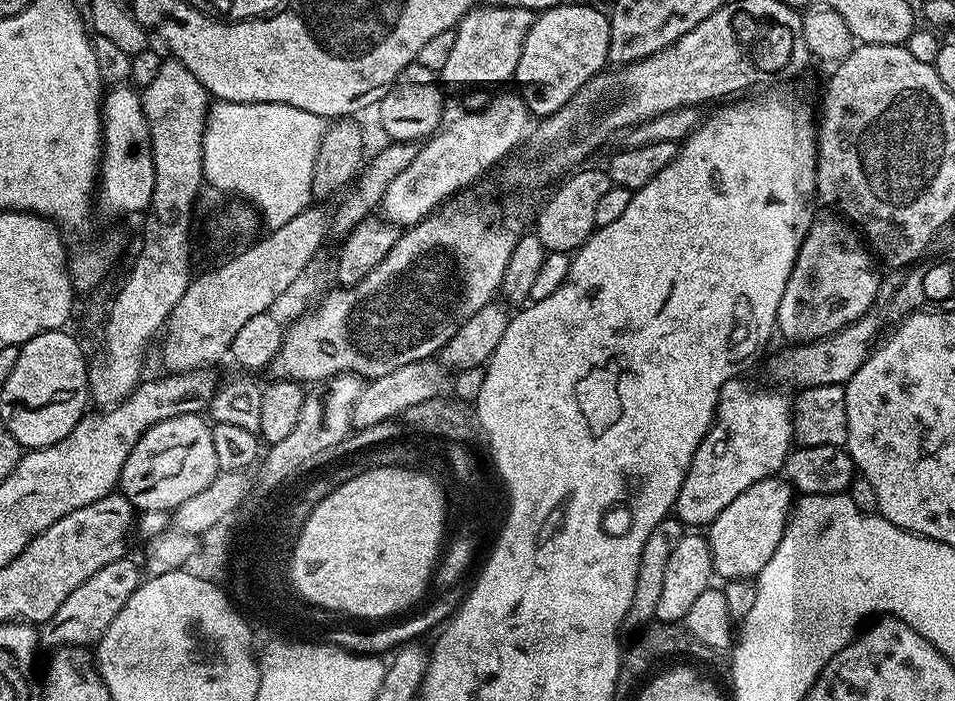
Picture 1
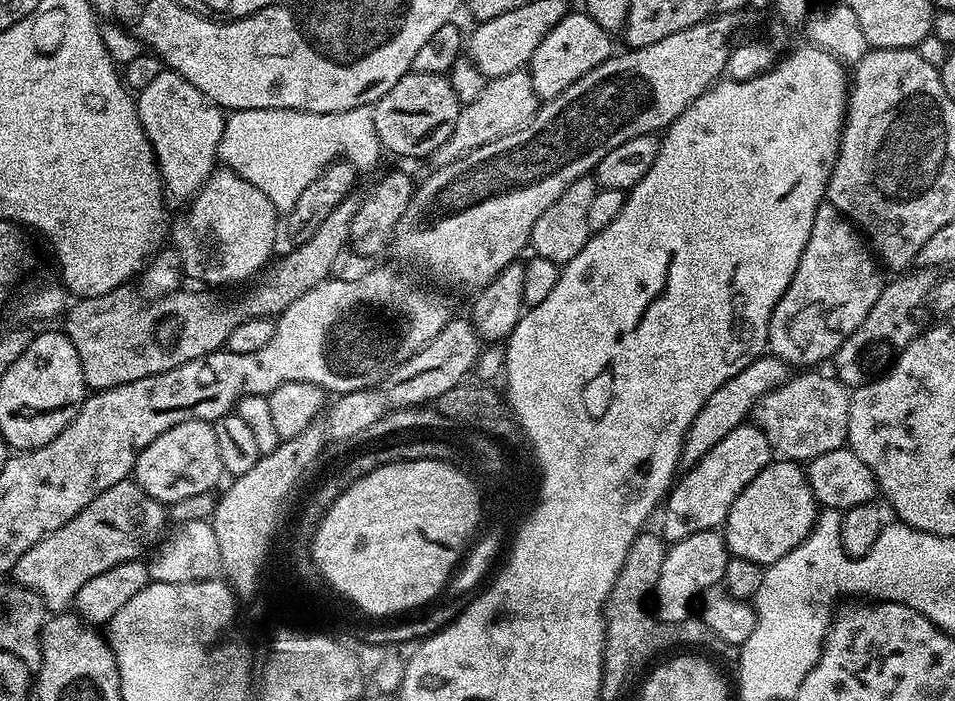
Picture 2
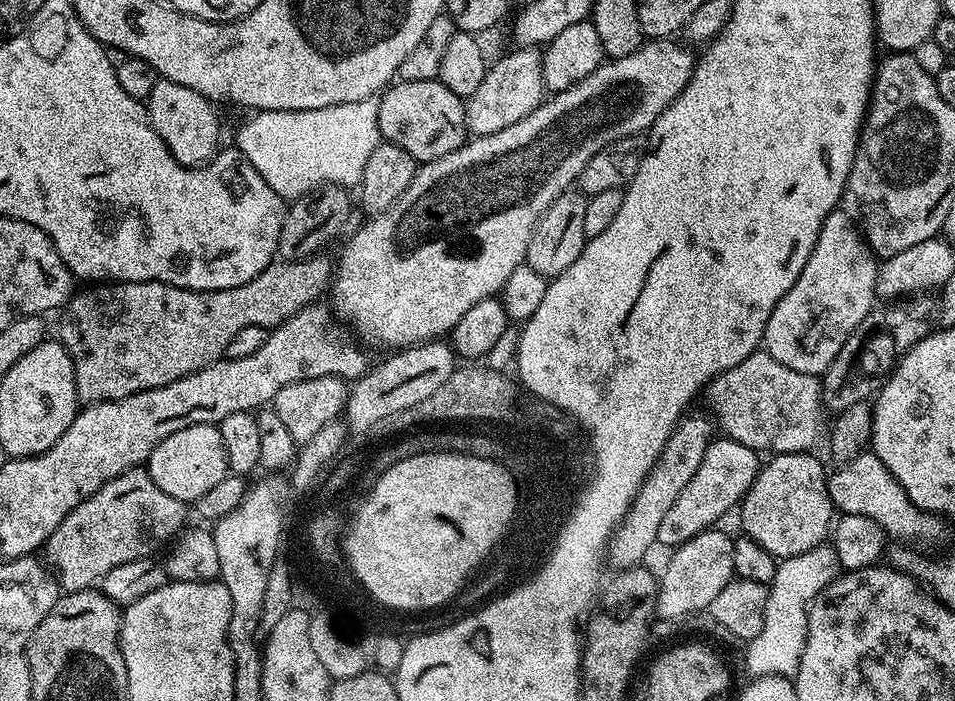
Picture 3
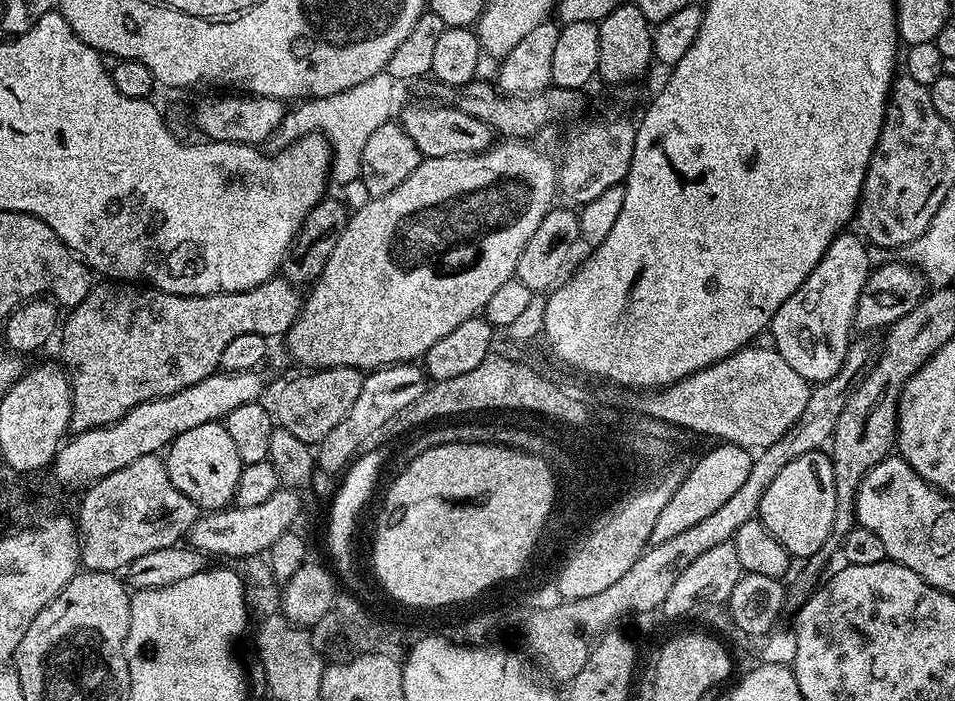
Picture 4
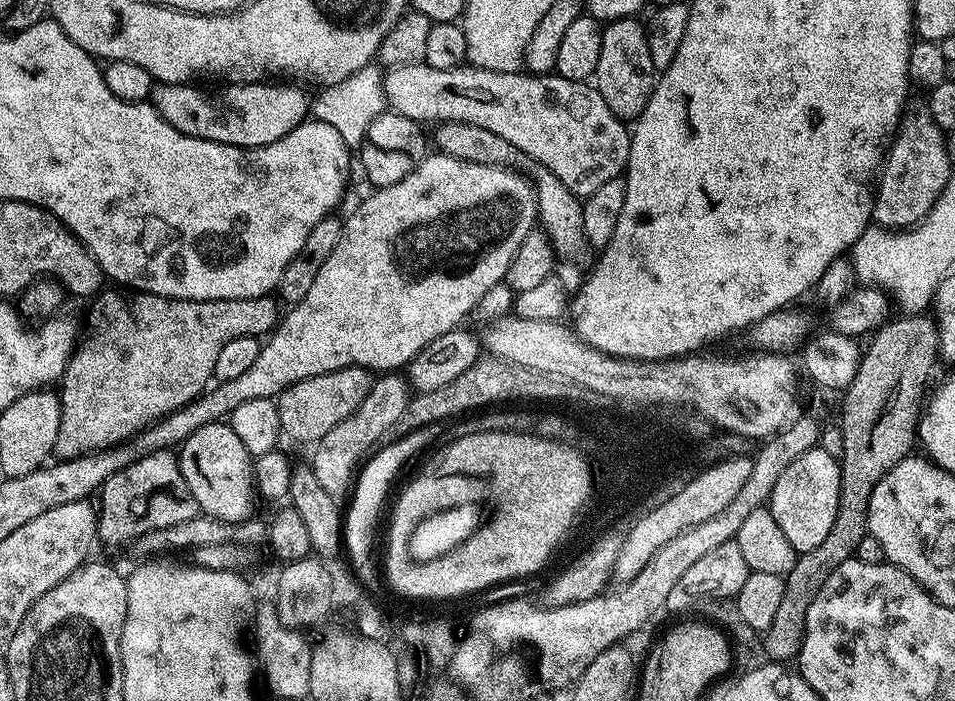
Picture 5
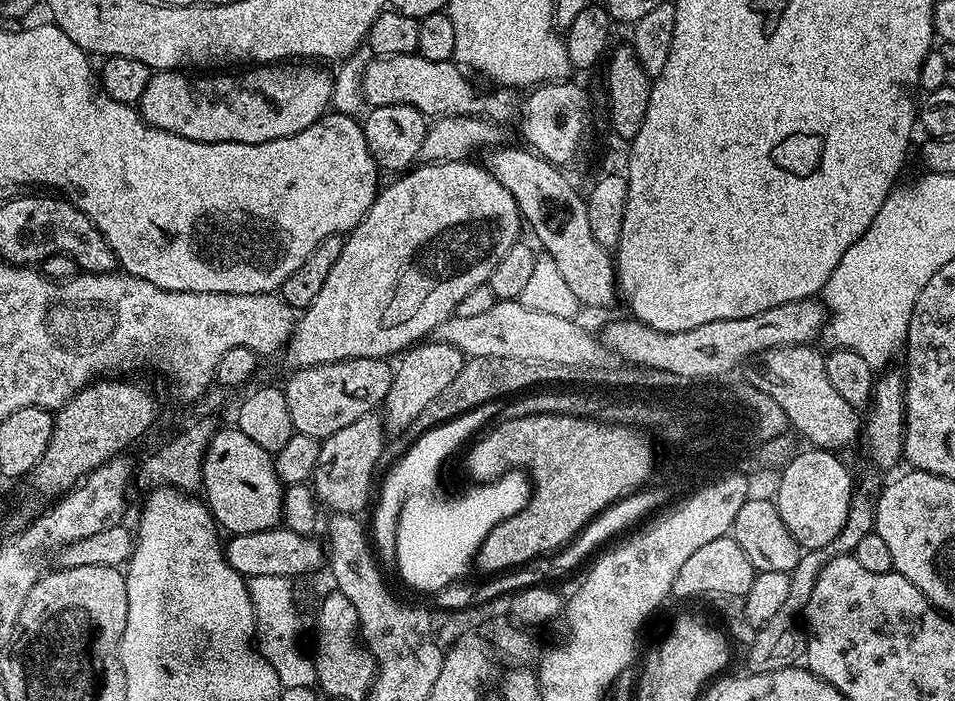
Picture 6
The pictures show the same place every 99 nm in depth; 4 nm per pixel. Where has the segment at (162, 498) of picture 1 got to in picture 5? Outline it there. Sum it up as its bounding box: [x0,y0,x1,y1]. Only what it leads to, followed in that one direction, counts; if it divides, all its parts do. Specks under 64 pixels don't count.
[178,422,258,526]

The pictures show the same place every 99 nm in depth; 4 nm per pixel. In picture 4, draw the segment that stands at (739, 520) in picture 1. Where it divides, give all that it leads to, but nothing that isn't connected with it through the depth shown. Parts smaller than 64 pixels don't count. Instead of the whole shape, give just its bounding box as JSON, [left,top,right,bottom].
[758,451,836,556]

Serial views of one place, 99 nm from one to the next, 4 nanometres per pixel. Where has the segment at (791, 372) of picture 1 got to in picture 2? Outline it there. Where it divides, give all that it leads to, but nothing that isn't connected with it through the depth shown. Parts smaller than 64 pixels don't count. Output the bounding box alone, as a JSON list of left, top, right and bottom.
[680,354,790,470]

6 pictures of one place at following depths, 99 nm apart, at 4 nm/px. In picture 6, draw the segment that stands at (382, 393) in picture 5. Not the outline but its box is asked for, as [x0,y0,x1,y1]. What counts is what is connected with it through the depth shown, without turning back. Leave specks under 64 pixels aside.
[310,412,386,516]

